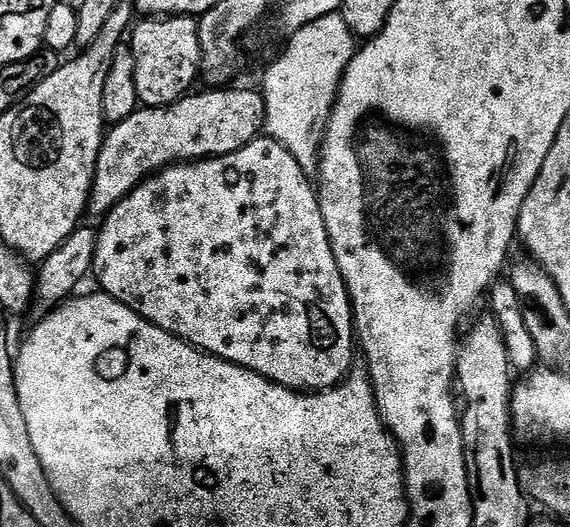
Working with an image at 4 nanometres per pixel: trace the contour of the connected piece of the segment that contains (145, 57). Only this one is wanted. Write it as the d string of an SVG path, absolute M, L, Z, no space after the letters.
M168 16L140 19L130 33L129 45L136 60L135 77L140 105L164 108L167 104L183 99L196 87L195 79L197 81L200 79L203 60L199 41L199 21L196 17Z

